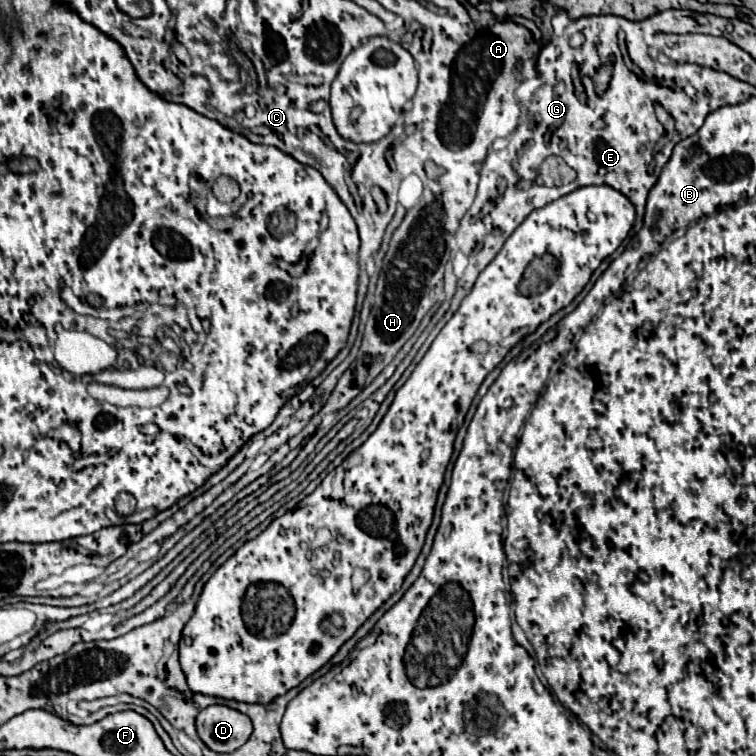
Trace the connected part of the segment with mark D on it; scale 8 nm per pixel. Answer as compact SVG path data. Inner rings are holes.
M209 706L197 716L197 732L213 752L235 752L249 740L253 726L245 714L229 706Z

